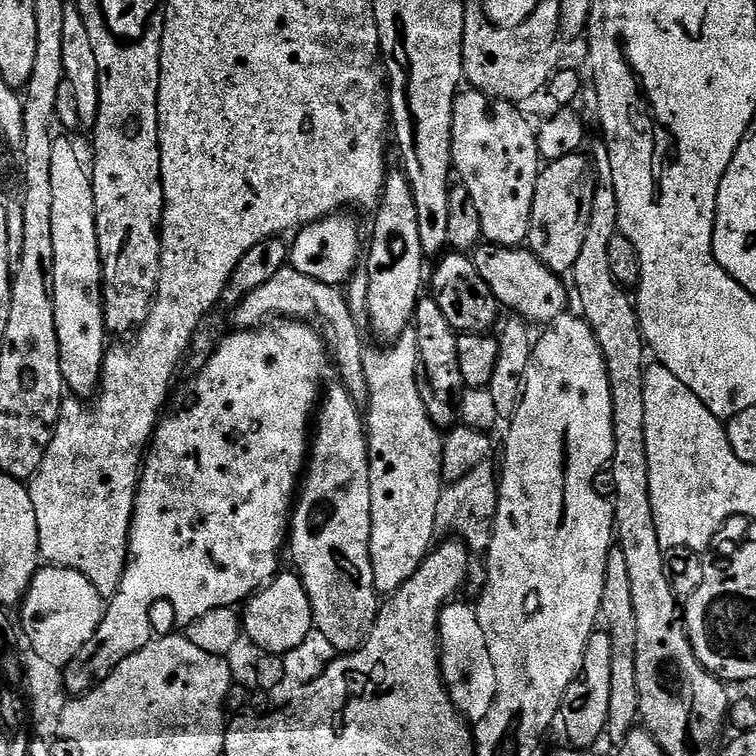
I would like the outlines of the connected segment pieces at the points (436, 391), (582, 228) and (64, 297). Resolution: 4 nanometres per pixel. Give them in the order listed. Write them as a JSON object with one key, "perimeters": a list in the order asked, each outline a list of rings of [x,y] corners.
{"perimeters":[[[[422,298],[416,307],[414,331],[418,342],[418,362],[416,363],[416,381],[418,394],[422,394],[422,402],[434,422],[441,430],[457,427],[460,420],[460,398],[465,391],[462,382],[462,369],[458,367],[457,332],[450,322],[442,318],[442,310],[438,310],[438,302],[431,298]]],[[[587,155],[550,160],[541,167],[526,244],[550,271],[568,274],[574,262],[578,262],[582,242],[586,242],[586,226],[590,222],[590,206],[594,206],[595,189],[596,170]]],[[[60,135],[53,139],[50,150],[50,238],[54,242],[50,291],[64,382],[69,393],[91,397],[100,383],[106,351],[94,194],[85,161],[83,164],[75,146]]]]}

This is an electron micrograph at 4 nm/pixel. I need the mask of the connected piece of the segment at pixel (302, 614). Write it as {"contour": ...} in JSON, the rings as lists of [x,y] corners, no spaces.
{"contour":[[[281,571],[265,588],[251,597],[242,610],[242,625],[259,649],[267,655],[284,655],[306,640],[313,631],[313,614],[304,581],[293,571]]]}

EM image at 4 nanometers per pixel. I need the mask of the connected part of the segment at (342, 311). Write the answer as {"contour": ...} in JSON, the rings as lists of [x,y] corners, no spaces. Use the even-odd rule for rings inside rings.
{"contour":[[[286,266],[274,274],[270,281],[249,292],[238,303],[233,312],[235,312],[233,327],[241,331],[259,327],[269,317],[302,321],[315,320],[314,318],[322,320],[332,334],[332,340],[330,336],[330,354],[335,367],[336,364],[338,366],[341,378],[339,381],[342,387],[347,390],[351,400],[355,402],[357,407],[367,407],[369,384],[366,382],[364,372],[366,346],[362,344],[362,336],[356,322],[357,317],[350,310],[347,295],[341,287],[307,278],[304,274],[299,274],[292,269],[292,267]]]}

